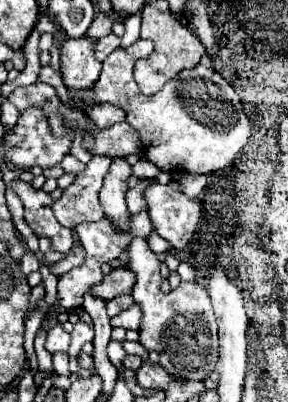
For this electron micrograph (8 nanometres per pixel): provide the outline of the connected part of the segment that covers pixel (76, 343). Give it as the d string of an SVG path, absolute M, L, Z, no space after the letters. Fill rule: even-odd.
M83 321L75 323L73 333L71 333L71 347L69 347L69 355L71 355L69 369L71 369L73 373L83 375L83 377L89 375L89 371L79 365L79 353L81 353L81 347L83 347L87 341L93 341L93 329L91 329L89 325L85 325Z

